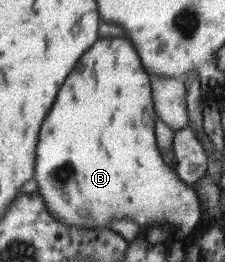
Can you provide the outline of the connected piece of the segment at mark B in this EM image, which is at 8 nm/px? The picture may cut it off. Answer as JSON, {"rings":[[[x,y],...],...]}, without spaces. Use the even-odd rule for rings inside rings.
{"rings":[[[126,38],[97,39],[79,57],[77,67],[71,69],[67,81],[61,85],[43,125],[36,144],[33,179],[47,212],[63,224],[81,228],[107,229],[111,219],[133,218],[140,231],[147,226],[169,224],[173,240],[186,239],[202,216],[195,191],[185,185],[177,174],[161,159],[156,148],[154,111],[150,81],[141,67],[135,48]]]}

